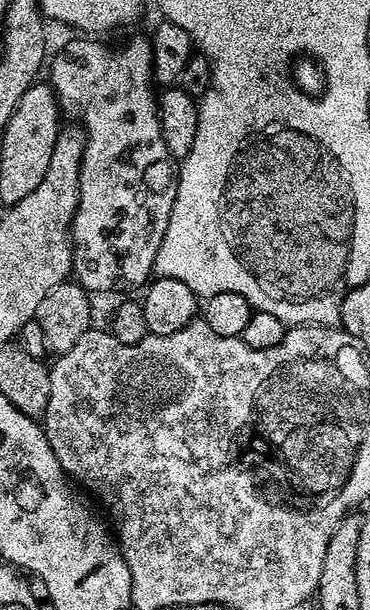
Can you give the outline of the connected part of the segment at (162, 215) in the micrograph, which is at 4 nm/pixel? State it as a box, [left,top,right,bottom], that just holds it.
[50,36,178,295]

